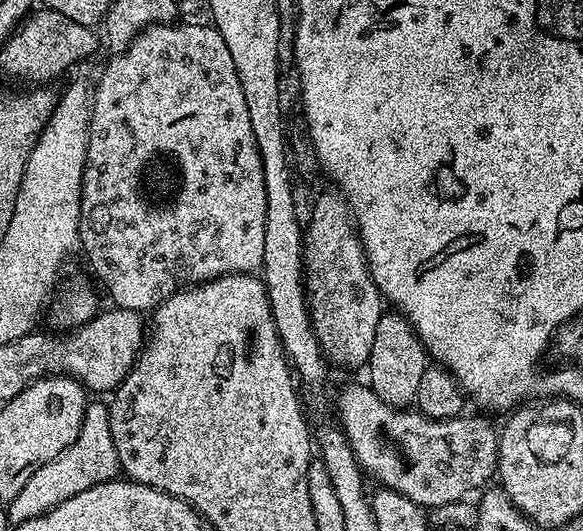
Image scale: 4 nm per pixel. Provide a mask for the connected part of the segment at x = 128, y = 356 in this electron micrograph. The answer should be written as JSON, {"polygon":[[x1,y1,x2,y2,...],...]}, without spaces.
{"polygon":[[110,307,111,310,96,313,94,318,84,322,76,330,59,339,47,334,45,342,45,368,47,376,58,375,61,371,76,377,90,391,113,392,138,361,145,342,142,313,133,309]]}

